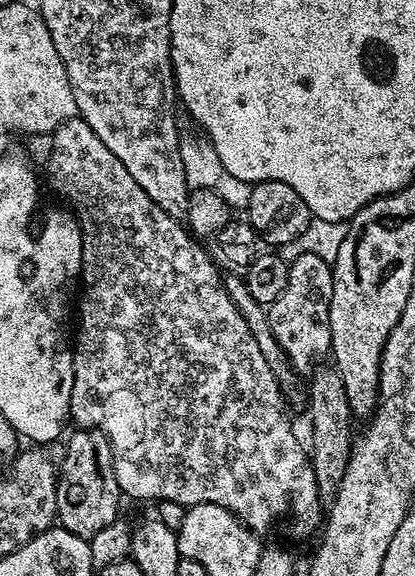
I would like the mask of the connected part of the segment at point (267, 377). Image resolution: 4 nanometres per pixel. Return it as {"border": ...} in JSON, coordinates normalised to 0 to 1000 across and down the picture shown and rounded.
{"border":[[[161,208],[128,231],[128,264],[108,286],[108,297],[123,304],[123,319],[142,340],[154,340],[171,356],[169,366],[188,382],[200,401],[200,469],[195,474],[195,512],[186,521],[186,563],[190,578],[176,583],[181,634],[176,635],[176,684],[171,686],[173,731],[183,729],[200,747],[227,747],[251,757],[267,776],[267,799],[277,806],[277,828],[287,839],[287,852],[299,863],[318,861],[325,868],[414,868],[446,878],[463,875],[520,875],[552,885],[581,910],[617,927],[634,922],[694,882],[701,887],[701,910],[711,924],[730,931],[771,915],[773,870],[759,825],[747,804],[735,802],[735,778],[720,773],[716,759],[701,752],[701,736],[682,717],[684,686],[663,651],[639,628],[639,615],[619,601],[590,552],[571,538],[571,531],[552,517],[547,495],[530,467],[501,444],[496,429],[470,410],[455,406],[434,384],[419,382],[320,309],[311,295],[282,281],[282,274],[224,233],[224,226],[202,208]]]}

